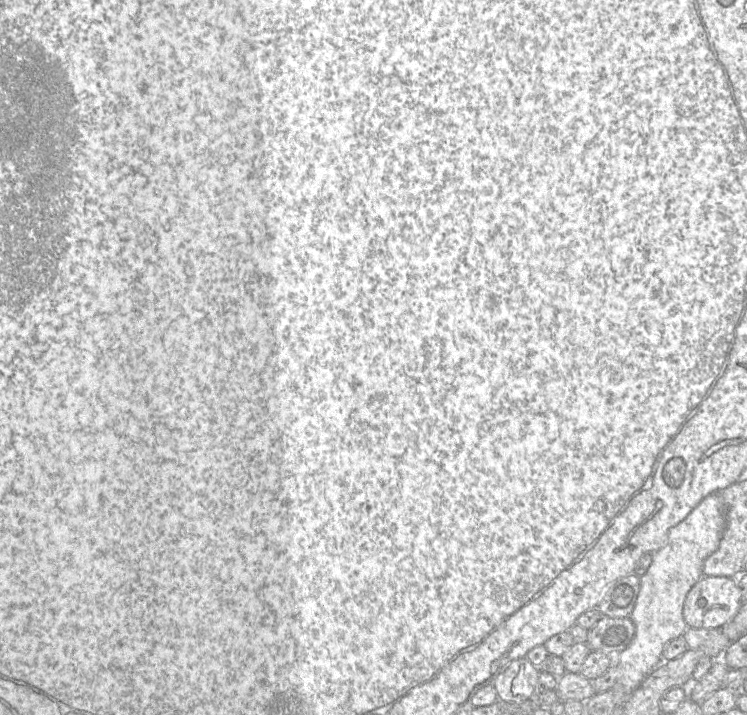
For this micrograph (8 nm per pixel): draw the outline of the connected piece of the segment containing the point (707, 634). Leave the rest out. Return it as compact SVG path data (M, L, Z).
M721 627L718 628L688 628L682 635L688 648L700 650L707 657L721 657L726 648L731 644Z

